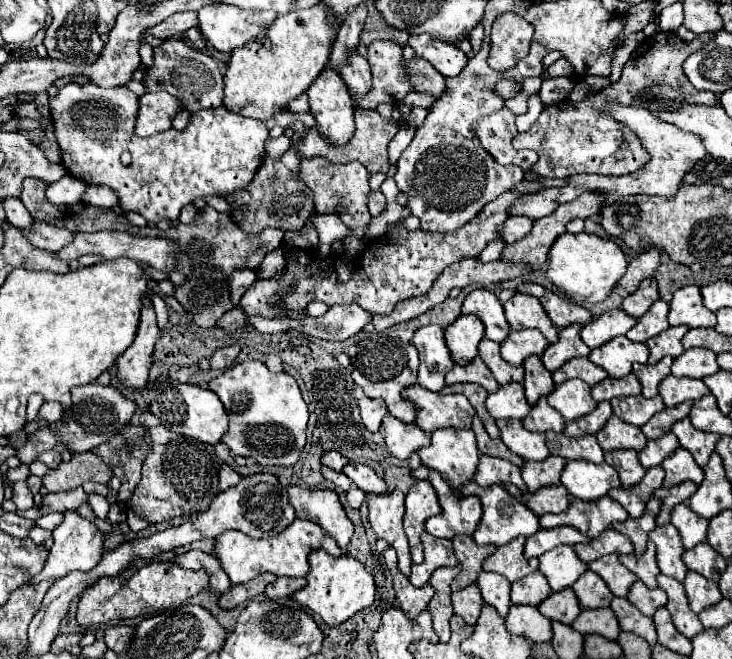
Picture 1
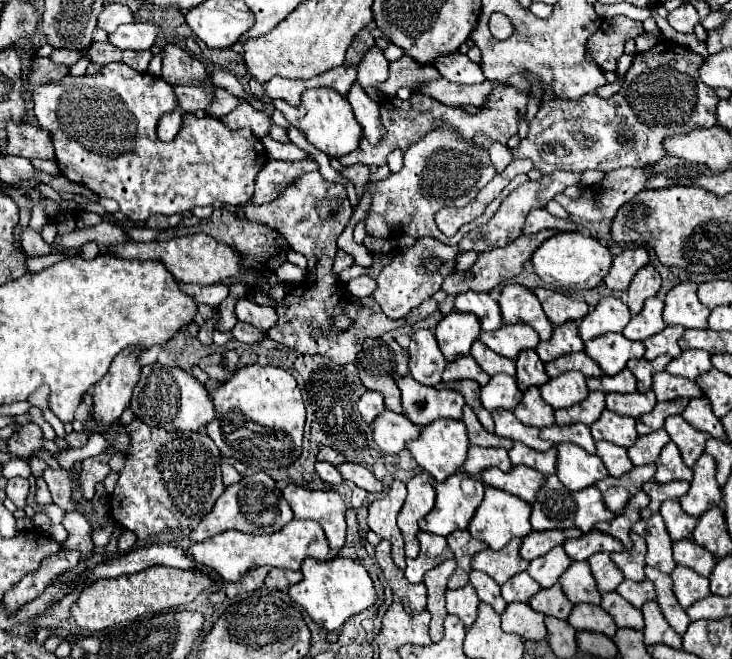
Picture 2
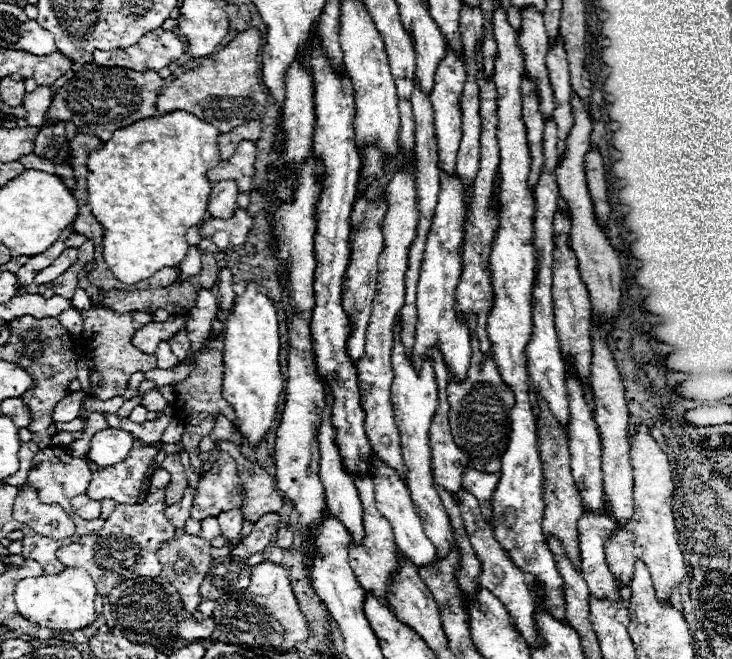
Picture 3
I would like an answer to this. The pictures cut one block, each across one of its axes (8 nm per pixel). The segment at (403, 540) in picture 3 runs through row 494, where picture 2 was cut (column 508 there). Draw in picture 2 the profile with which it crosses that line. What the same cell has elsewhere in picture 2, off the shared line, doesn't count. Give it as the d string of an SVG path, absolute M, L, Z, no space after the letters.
M494 374L488 386L480 388L480 400L486 410L514 410L522 400L516 380L508 374Z

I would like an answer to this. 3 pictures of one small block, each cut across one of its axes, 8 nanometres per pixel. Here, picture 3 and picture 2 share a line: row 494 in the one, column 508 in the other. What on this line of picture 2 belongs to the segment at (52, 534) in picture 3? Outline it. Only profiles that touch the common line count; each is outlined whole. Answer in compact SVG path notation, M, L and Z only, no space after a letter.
M495 12L490 17L490 32L492 32L494 38L506 40L514 34L514 26L512 26L510 18L506 18L502 13Z

